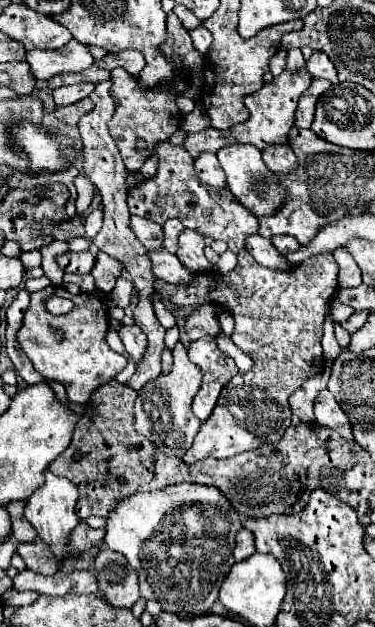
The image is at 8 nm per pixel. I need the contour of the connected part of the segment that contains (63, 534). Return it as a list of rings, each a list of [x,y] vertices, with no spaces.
[[[49,470],[45,472],[45,484],[27,500],[27,506],[25,506],[25,518],[35,526],[39,538],[43,540],[43,544],[49,546],[51,554],[59,560],[59,562],[65,562],[65,560],[73,560],[77,558],[77,554],[71,554],[69,552],[69,536],[73,532],[73,528],[79,524],[79,518],[75,514],[75,504],[77,504],[77,488],[75,484],[71,484],[69,480],[63,480],[59,476],[53,476]]]

